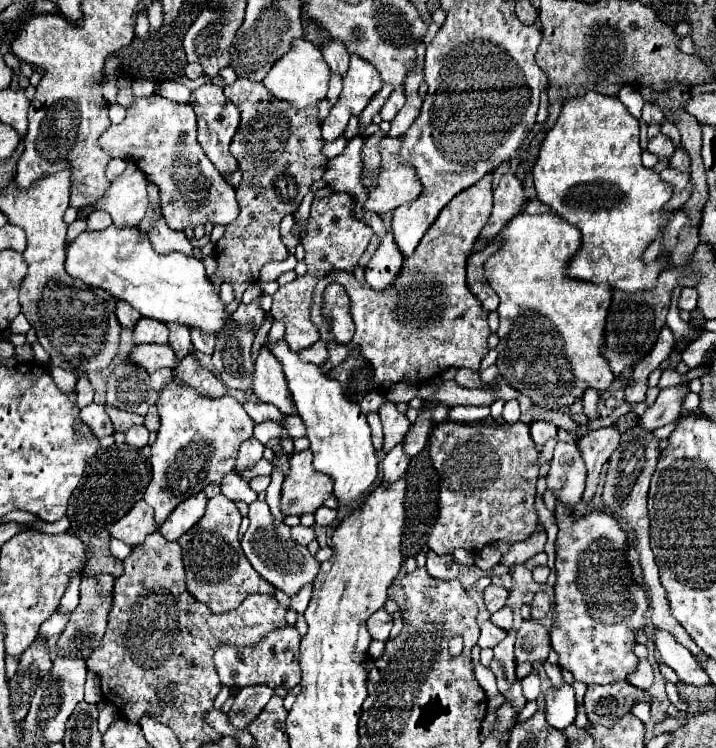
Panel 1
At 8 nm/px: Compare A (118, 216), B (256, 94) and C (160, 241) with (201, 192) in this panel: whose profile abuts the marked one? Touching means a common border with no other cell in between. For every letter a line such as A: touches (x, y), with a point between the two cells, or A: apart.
A: touches (138, 167)
B: touches (238, 206)
C: touches (167, 222)

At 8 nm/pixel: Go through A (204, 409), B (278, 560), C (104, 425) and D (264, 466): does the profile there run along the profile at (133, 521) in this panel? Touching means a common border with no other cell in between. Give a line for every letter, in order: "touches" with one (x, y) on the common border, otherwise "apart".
A: touches (152, 510)
B: apart
C: apart
D: apart

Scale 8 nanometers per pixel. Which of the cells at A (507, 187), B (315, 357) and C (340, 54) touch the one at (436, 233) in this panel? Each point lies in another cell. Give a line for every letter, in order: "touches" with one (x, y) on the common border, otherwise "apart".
A: touches (489, 214)
B: touches (327, 351)
C: apart

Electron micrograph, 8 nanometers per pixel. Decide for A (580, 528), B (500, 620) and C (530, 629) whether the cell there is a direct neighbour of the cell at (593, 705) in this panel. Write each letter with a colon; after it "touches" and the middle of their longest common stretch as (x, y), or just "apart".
A: touches (606, 683)
B: apart
C: apart

